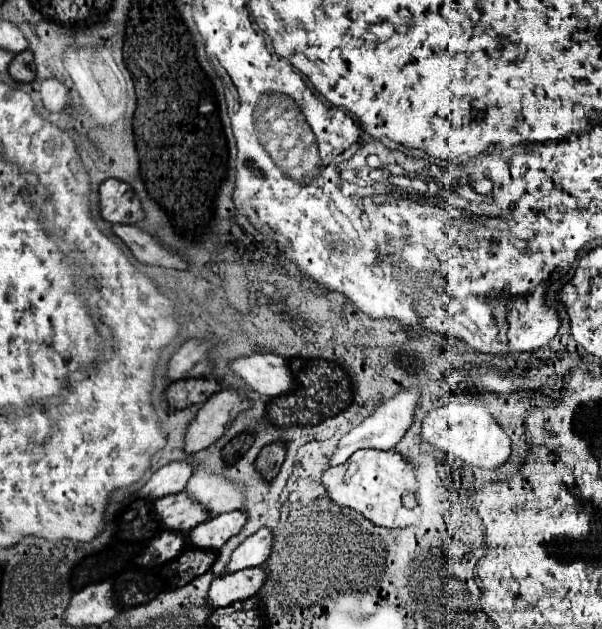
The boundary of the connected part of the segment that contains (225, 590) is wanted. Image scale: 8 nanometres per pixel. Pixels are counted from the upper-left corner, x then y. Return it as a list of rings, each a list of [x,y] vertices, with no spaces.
[[[246,568],[230,576],[220,576],[210,584],[206,604],[210,608],[220,608],[238,600],[248,600],[258,592],[262,580],[264,580],[262,568]]]

